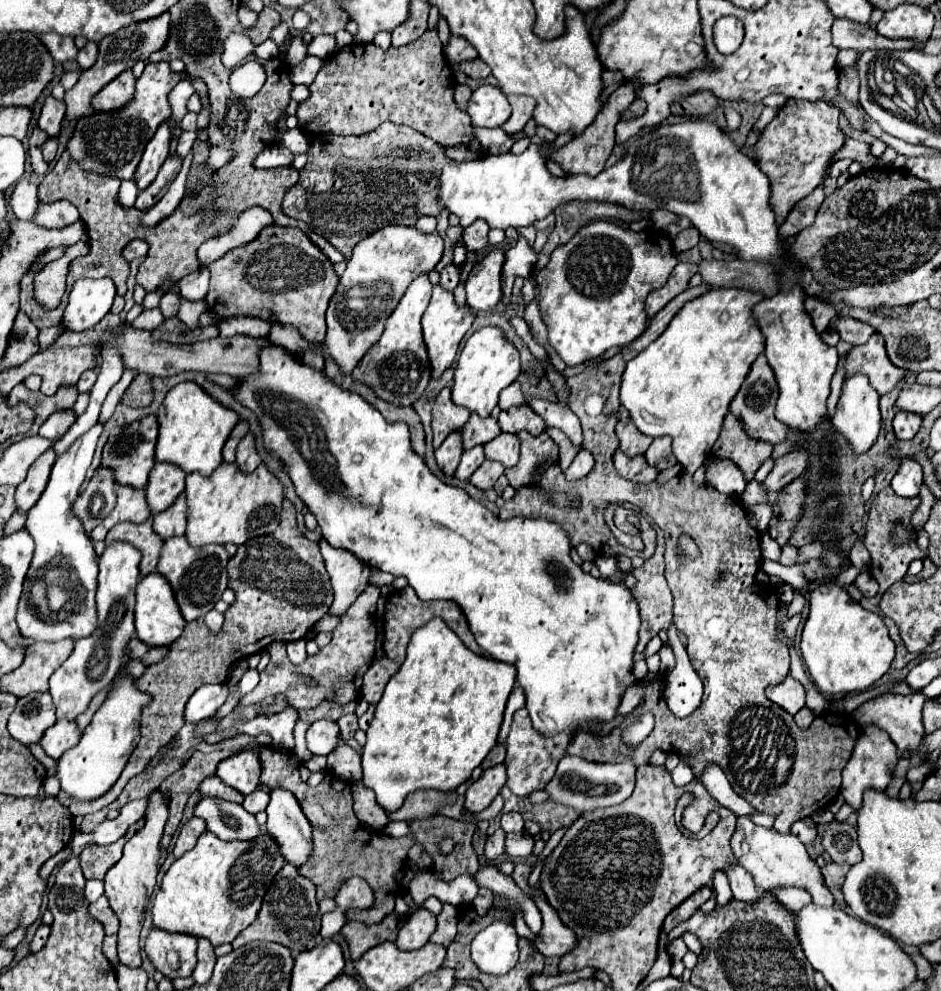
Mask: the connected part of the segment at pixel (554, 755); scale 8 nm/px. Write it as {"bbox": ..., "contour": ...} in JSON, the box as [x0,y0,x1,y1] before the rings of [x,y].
{"bbox":[505,707,573,797],"contour":[[[524,707],[517,710],[513,715],[511,731],[507,737],[507,757],[505,757],[507,787],[519,797],[525,797],[537,789],[545,789],[545,785],[555,775],[557,763],[565,757],[565,749],[567,749],[571,737],[573,737],[571,729],[567,729],[565,733],[555,735],[555,737],[543,737],[533,729],[527,709]]]}

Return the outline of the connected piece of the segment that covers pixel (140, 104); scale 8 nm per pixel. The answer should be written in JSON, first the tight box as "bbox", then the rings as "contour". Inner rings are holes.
{"bbox":[67,61,181,179],"contour":[[[167,61],[147,63],[143,75],[135,83],[135,95],[125,107],[117,111],[95,111],[93,115],[81,117],[67,141],[67,151],[71,159],[89,173],[117,177],[117,179],[133,179],[139,159],[143,155],[145,143],[157,131],[157,127],[169,119],[171,107],[167,101],[169,91],[181,81],[179,73],[169,69]]]}

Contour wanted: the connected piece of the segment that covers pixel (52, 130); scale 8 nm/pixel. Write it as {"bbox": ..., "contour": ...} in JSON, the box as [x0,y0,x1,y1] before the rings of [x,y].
{"bbox":[39,97,65,139],"contour":[[[47,97],[41,117],[39,117],[39,129],[43,129],[51,139],[55,139],[55,137],[59,137],[63,117],[65,117],[65,103],[57,101],[53,97]]]}

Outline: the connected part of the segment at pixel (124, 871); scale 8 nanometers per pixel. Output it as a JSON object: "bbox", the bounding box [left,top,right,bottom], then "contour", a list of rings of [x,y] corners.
{"bbox":[105,789,169,967],"contour":[[[155,789],[149,795],[147,809],[145,809],[145,827],[137,831],[123,849],[123,857],[107,871],[105,875],[105,895],[111,903],[111,909],[117,913],[121,927],[119,927],[119,959],[121,963],[129,967],[139,967],[143,963],[141,959],[141,947],[139,947],[139,933],[145,917],[145,909],[149,903],[149,897],[155,889],[155,877],[159,873],[159,859],[161,859],[161,837],[163,837],[163,827],[169,817],[169,799],[161,789]]]}

